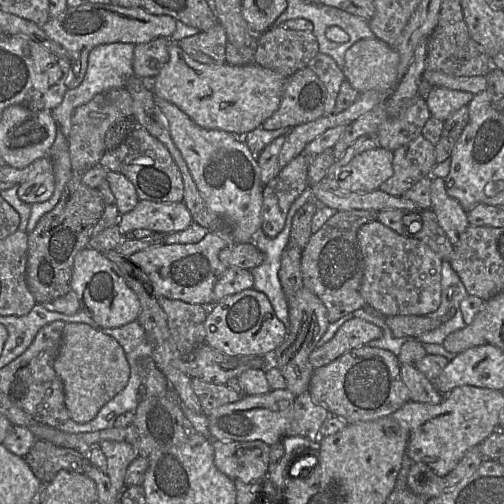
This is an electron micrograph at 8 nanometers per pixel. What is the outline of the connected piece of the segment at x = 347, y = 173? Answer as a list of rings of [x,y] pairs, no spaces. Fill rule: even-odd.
[[[382,147],[366,150],[345,165],[336,179],[336,189],[370,192],[393,174],[393,152]]]

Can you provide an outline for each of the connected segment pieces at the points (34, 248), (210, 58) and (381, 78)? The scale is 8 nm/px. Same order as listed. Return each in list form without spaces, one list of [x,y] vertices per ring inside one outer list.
[[[73,176],[56,206],[44,214],[29,233],[26,282],[38,304],[51,302],[70,291],[74,259],[88,246],[90,231],[103,211],[104,201],[99,190],[85,185],[81,176]]]
[[[219,23],[207,31],[183,38],[177,44],[187,55],[199,63],[209,65],[226,63],[227,38]]]
[[[364,39],[346,51],[343,72],[359,93],[373,90],[388,98],[398,84],[399,62],[398,52],[387,43]]]

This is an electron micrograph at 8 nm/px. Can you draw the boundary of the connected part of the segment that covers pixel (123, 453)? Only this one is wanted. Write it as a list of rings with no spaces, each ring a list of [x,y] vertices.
[[[102,441],[98,447],[107,459],[107,475],[112,486],[120,493],[125,488],[124,478],[129,464],[140,454],[136,447],[127,442]]]

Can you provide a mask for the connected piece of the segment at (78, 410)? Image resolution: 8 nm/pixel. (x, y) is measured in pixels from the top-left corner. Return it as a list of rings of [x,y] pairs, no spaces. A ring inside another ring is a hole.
[[[66,323],[54,370],[64,386],[70,419],[80,424],[94,419],[100,409],[125,388],[130,377],[126,353],[119,342],[102,329],[84,323]]]

